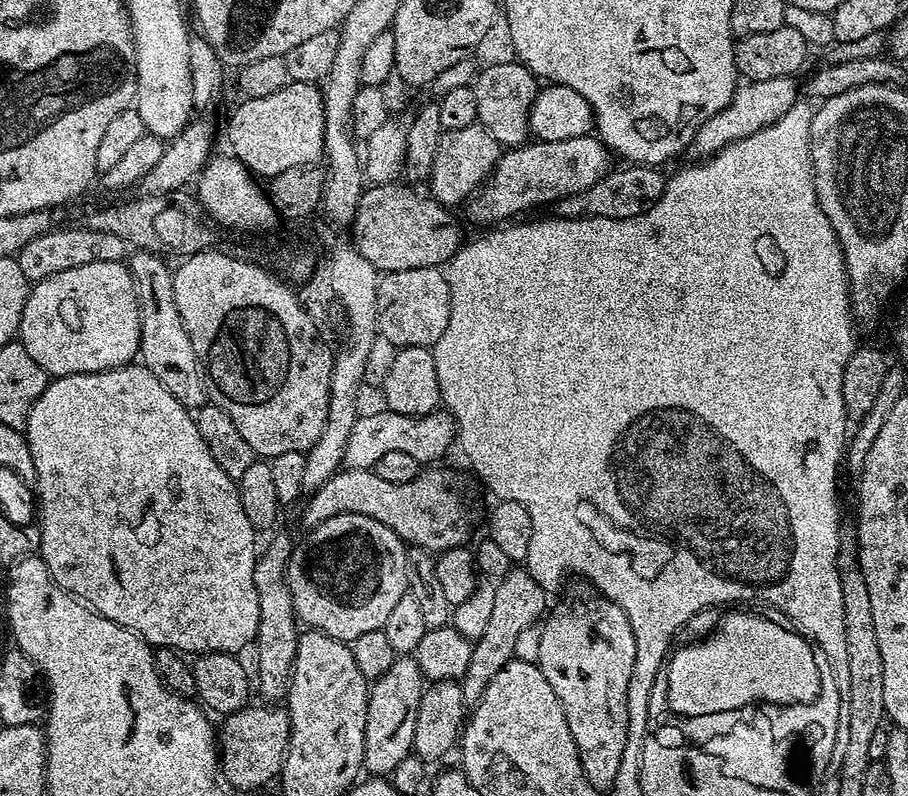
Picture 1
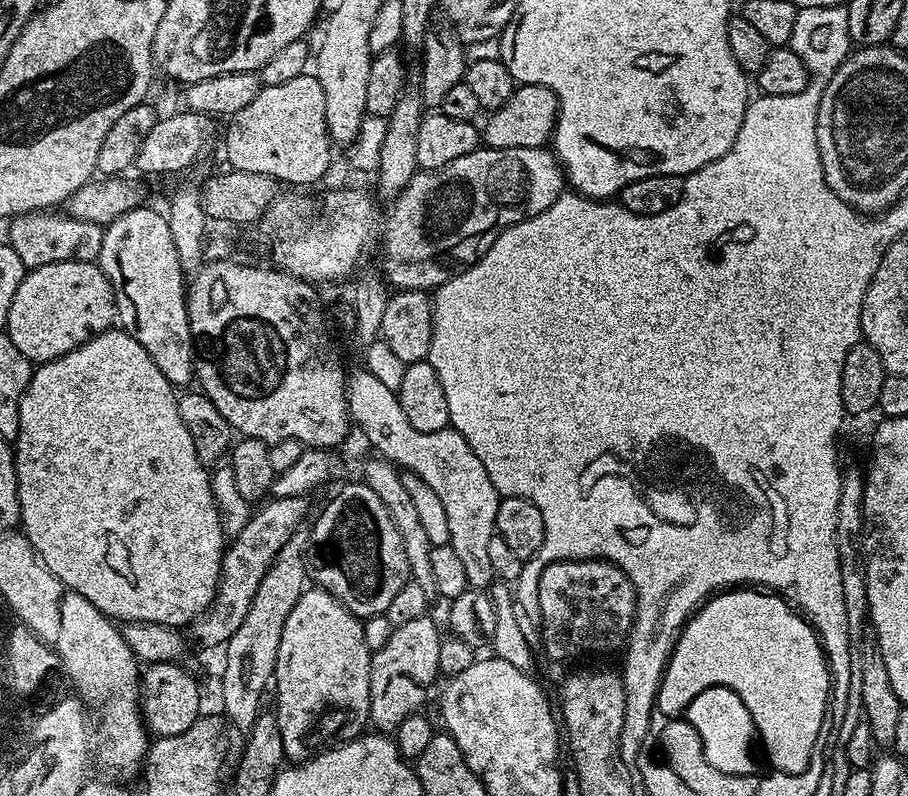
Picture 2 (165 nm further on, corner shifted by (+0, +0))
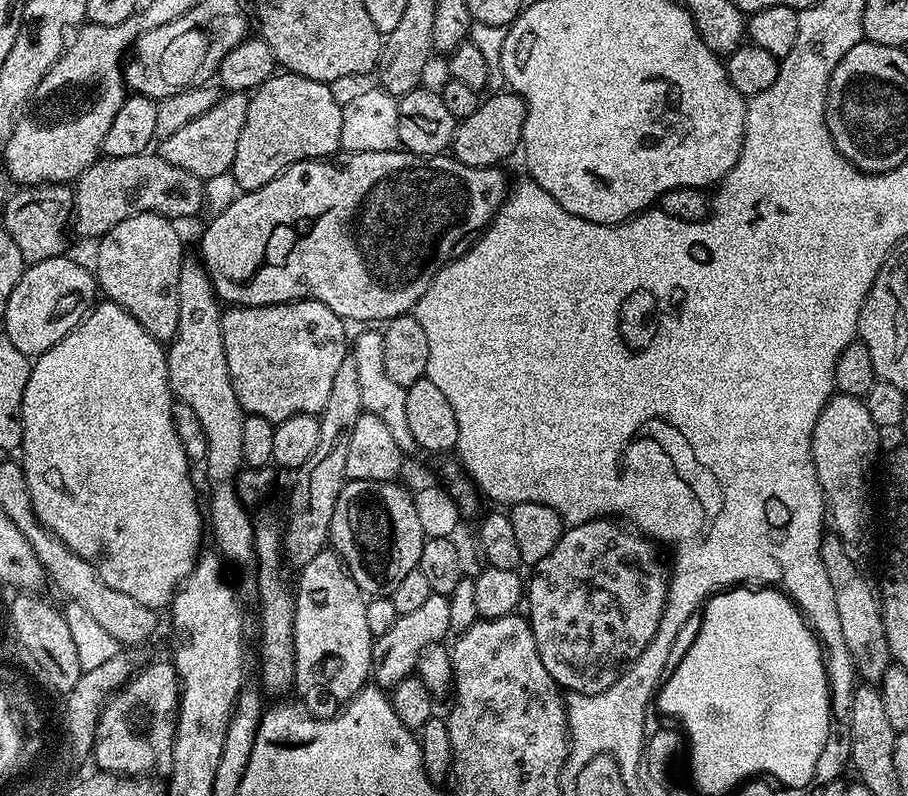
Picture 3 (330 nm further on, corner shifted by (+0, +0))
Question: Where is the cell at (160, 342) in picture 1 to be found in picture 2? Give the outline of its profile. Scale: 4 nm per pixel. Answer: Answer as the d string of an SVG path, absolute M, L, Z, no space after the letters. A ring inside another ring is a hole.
M141 206L122 214L104 230L102 254L98 261L101 270L116 296L116 315L123 331L129 332L137 342L154 358L154 366L166 374L173 386L188 386L196 375L198 344L190 330L188 321L188 298L186 295L186 273L178 262L178 249L174 247L174 234L170 234L168 217L163 211Z

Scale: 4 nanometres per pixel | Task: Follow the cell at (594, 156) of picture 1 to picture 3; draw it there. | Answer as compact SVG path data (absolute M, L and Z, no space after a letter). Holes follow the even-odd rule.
M393 150L391 152L345 151L343 154L337 155L335 158L303 160L297 164L291 164L291 166L289 166L282 174L278 174L273 178L273 180L266 182L266 186L245 191L226 210L215 213L215 215L211 217L212 221L209 222L208 229L206 229L200 236L200 253L198 253L198 259L200 263L203 264L205 270L207 270L208 277L212 279L212 289L216 291L217 297L219 297L225 305L243 306L246 308L266 306L267 304L290 304L294 300L317 300L326 306L330 306L330 310L334 310L334 314L338 314L341 320L345 322L351 322L351 320L380 320L379 322L387 322L394 319L396 316L411 313L413 309L415 309L416 304L422 298L422 294L426 294L426 290L430 286L432 279L434 279L438 274L438 270L456 259L457 256L461 256L463 252L467 252L468 249L476 243L478 239L477 234L483 233L484 229L496 219L500 210L500 205L504 203L506 195L510 190L510 184L509 181L504 181L504 176L499 172L501 170L499 167L493 166L490 168L479 168L478 166L466 166L448 154L429 156L421 159L419 162L412 162L416 164L408 164L408 160L410 161L409 153L404 150Z

